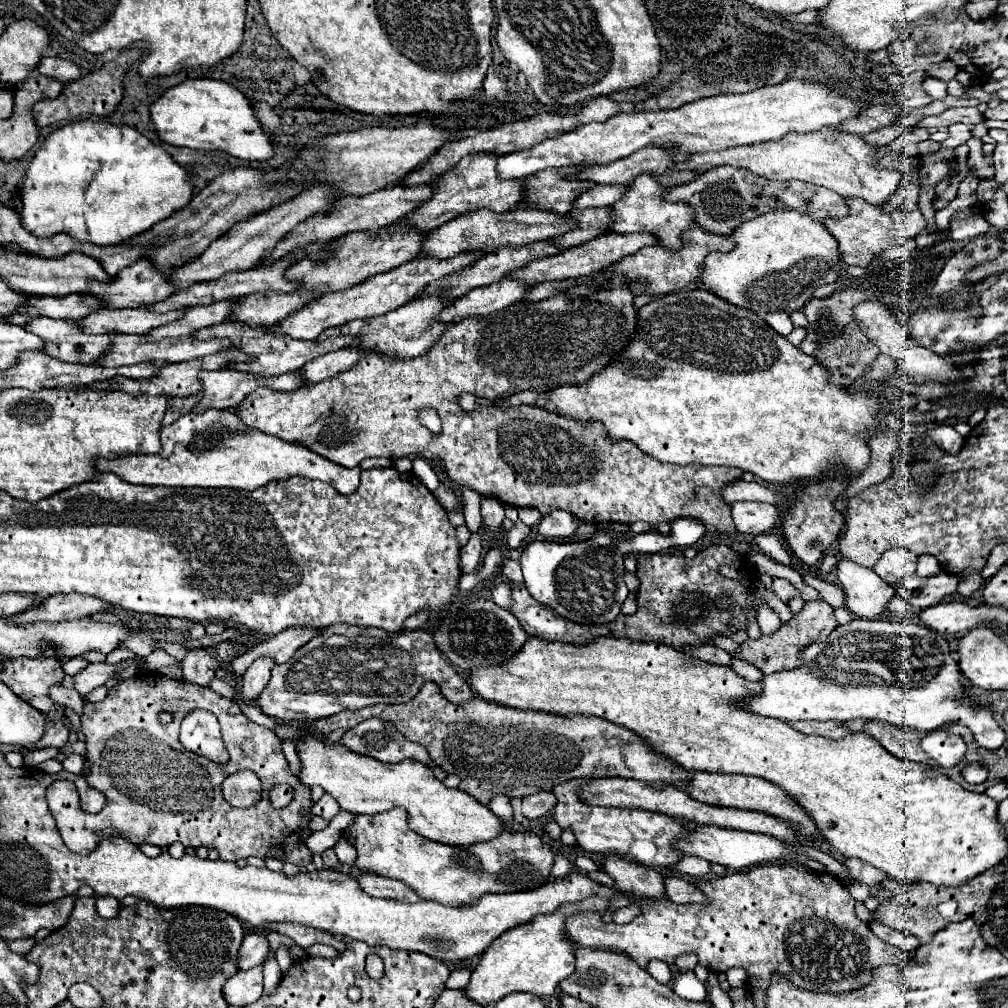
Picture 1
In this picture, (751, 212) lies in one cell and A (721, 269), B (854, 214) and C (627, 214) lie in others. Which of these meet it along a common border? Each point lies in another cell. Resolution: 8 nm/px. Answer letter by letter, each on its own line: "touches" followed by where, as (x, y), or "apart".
A: touches (777, 210)
B: touches (839, 217)
C: touches (682, 202)

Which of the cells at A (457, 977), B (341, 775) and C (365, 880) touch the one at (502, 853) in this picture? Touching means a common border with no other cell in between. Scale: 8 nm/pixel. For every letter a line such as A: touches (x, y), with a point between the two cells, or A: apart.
A: apart
B: touches (427, 837)
C: touches (393, 878)

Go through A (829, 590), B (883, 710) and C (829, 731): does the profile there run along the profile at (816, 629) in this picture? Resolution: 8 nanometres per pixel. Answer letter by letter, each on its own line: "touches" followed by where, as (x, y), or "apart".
A: touches (827, 601)
B: touches (800, 654)
C: apart

